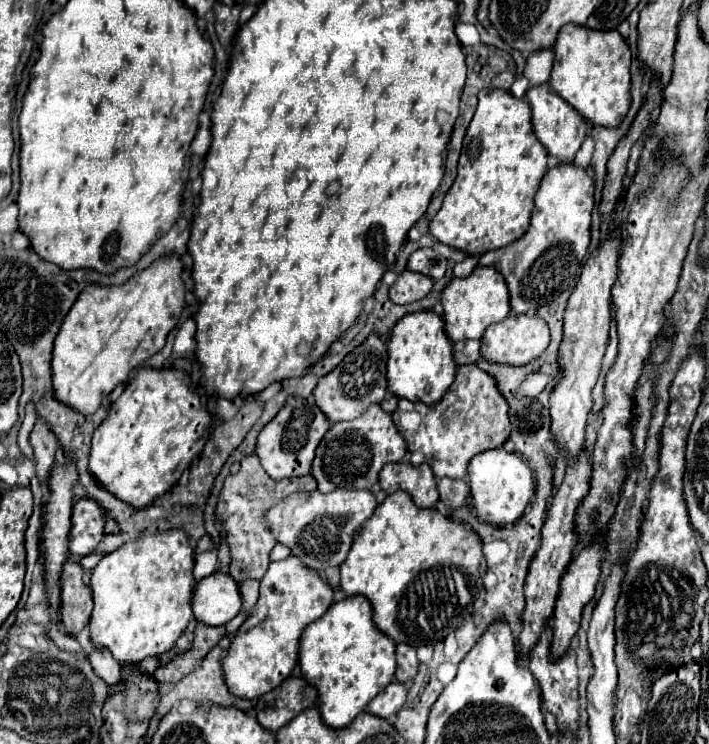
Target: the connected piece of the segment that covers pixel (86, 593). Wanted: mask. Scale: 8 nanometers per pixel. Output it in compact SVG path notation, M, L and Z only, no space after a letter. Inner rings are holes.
M67 559L61 573L61 621L69 635L77 635L91 619L91 589L83 581L83 567L77 559Z

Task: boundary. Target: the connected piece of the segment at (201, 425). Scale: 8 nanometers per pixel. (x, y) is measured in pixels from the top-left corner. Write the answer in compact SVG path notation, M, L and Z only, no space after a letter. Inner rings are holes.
M143 367L93 433L89 471L121 501L141 509L177 485L181 475L203 453L215 425L215 413L203 407L201 395L191 387L191 377L185 371Z

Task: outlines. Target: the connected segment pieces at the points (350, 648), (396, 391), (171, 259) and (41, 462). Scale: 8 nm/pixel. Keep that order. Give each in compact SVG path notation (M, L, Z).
M353 595L333 603L323 617L309 623L301 635L299 667L303 677L319 689L319 707L329 727L347 727L371 699L395 677L397 643L373 623L373 607L367 597Z
M417 311L405 315L393 327L387 349L387 381L393 395L409 401L437 403L437 399L441 399L441 395L445 395L445 391L451 387L457 363L453 359L453 343L445 333L443 315L435 311Z
M177 253L161 255L155 259L147 269L139 271L131 279L127 279L121 285L101 285L101 283L89 283L73 307L69 309L59 335L55 337L55 349L53 349L53 387L55 397L73 409L91 415L99 409L101 401L121 383L129 379L129 373L145 363L151 355L159 353L165 345L165 339L171 329L175 329L179 315L185 307L185 293L187 287L181 279L183 273L183 261Z
M39 417L29 435L29 443L33 447L33 459L37 463L37 477L39 477L39 481L47 483L49 471L55 463L55 453L59 449L59 439L51 431L51 427Z

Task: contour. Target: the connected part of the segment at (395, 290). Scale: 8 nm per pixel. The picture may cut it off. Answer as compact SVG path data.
M407 269L401 273L399 281L389 289L389 297L397 305L407 305L423 299L431 291L431 287L433 287L433 279Z

